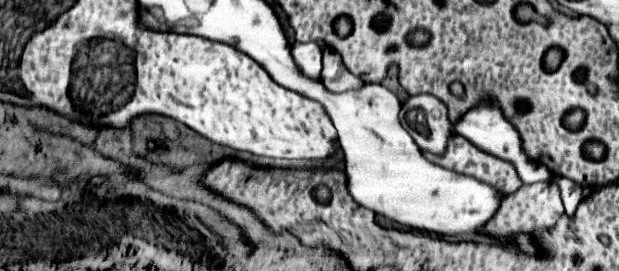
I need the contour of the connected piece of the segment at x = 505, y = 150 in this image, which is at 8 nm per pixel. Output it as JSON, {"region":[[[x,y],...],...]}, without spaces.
{"region":[[[487,103],[476,106],[474,110],[470,108],[464,114],[464,118],[460,118],[460,122],[454,124],[454,130],[458,134],[462,134],[464,138],[468,138],[472,144],[476,144],[480,150],[484,150],[484,152],[488,152],[488,154],[492,154],[492,156],[496,156],[500,160],[510,162],[516,168],[516,172],[518,172],[518,176],[520,176],[520,180],[524,184],[552,180],[552,172],[542,162],[536,162],[536,160],[532,160],[532,158],[526,156],[518,130],[510,124],[497,106]]]}

